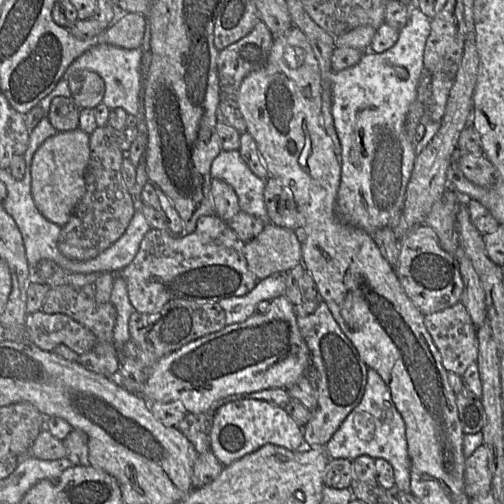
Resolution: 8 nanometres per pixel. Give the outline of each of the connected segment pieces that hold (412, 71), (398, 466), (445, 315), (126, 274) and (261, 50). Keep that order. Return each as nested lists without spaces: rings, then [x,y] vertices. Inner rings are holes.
[[[411,5],[407,24],[397,42],[382,53],[363,53],[359,62],[332,76],[332,115],[341,144],[341,180],[336,198],[336,213],[344,223],[372,234],[392,226],[402,212],[407,185],[414,167],[415,141],[409,140],[404,122],[411,103],[417,98],[417,85],[424,74],[424,49],[430,34],[430,19]]]
[[[368,368],[366,390],[360,404],[346,417],[339,429],[325,446],[330,459],[345,458],[354,461],[362,455],[385,459],[393,467],[394,493],[410,493],[411,460],[408,454],[405,423],[398,412],[389,387],[375,370]],[[384,410],[390,410],[391,421],[385,421]]]
[[[458,302],[455,305],[424,316],[424,325],[430,334],[434,345],[439,351],[443,367],[447,372],[463,376],[468,366],[477,360],[476,327],[466,307]]]
[[[215,214],[201,216],[197,220],[196,229],[190,234],[175,236],[168,231],[152,228],[141,241],[134,260],[117,273],[116,277],[126,282],[128,297],[136,312],[158,314],[174,300],[214,304],[224,298],[244,296],[257,284],[257,278],[247,267],[244,246],[245,243],[226,221]]]
[[[259,20],[246,36],[219,51],[217,69],[220,103],[217,108],[217,121],[225,121],[240,133],[247,131],[247,126],[237,103],[239,87],[248,74],[262,68],[266,64],[273,41],[274,36],[271,31],[265,22]]]

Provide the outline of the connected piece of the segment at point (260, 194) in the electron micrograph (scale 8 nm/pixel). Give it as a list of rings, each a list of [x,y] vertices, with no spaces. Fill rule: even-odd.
[[[221,150],[211,165],[211,178],[228,183],[236,192],[240,210],[270,223],[264,202],[266,180],[255,175],[239,150]]]

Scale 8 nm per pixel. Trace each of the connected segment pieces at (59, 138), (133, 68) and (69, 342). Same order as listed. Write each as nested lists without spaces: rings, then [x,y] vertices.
[[[77,128],[58,132],[38,148],[32,160],[31,192],[38,211],[50,222],[63,227],[85,193],[85,172],[90,159],[90,135]]]
[[[100,44],[94,46],[78,58],[76,58],[67,68],[63,79],[78,70],[91,70],[98,73],[105,82],[105,94],[103,103],[110,110],[121,107],[128,114],[137,115],[140,107],[140,92],[143,87],[144,74],[142,71],[142,50],[141,48],[125,49],[110,44]]]
[[[42,311],[27,314],[24,327],[28,340],[45,351],[54,351],[59,345],[65,345],[81,355],[90,351],[96,341],[89,329],[65,314]]]

